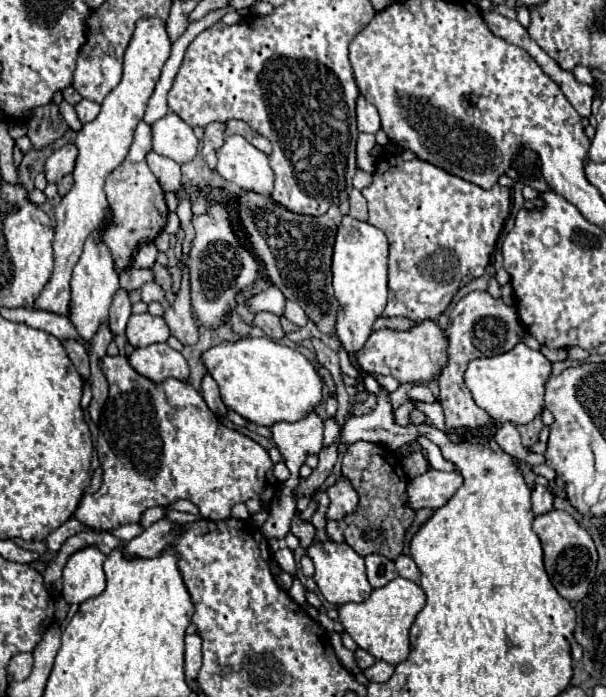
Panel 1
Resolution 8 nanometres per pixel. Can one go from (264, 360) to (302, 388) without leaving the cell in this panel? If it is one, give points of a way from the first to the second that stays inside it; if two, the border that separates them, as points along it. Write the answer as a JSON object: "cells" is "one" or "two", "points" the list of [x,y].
{"cells":"one","points":[[285,371]]}

